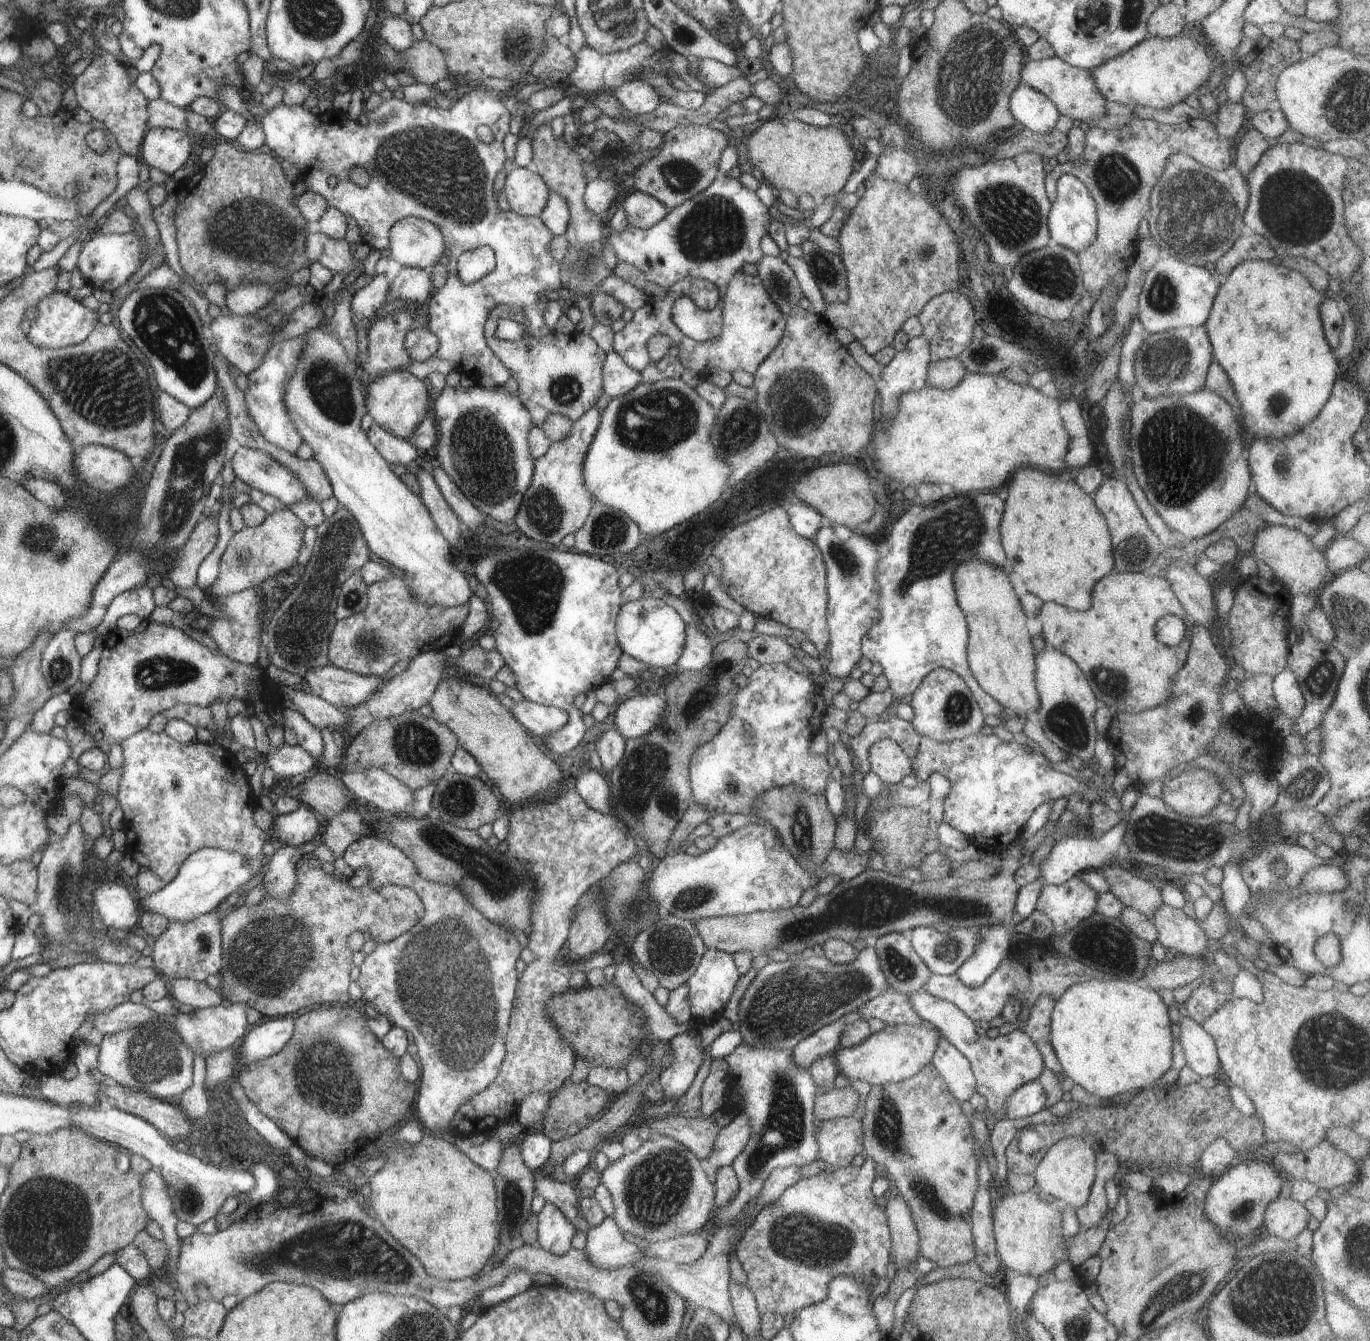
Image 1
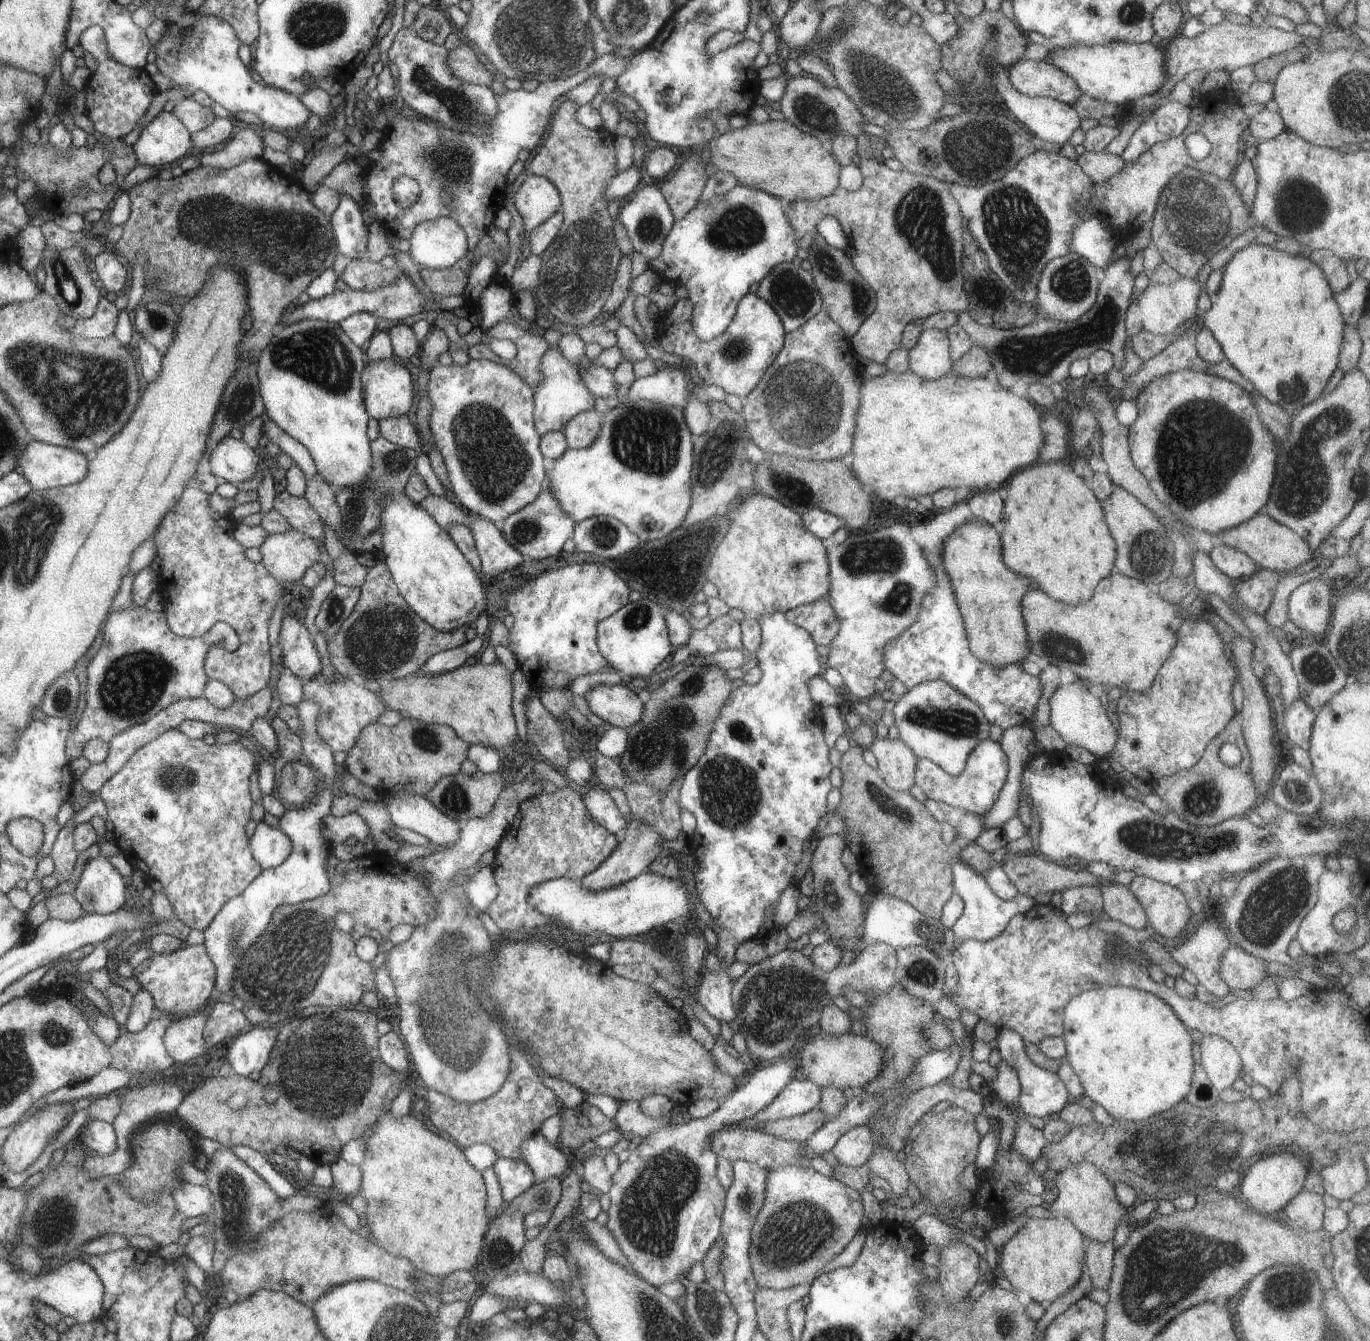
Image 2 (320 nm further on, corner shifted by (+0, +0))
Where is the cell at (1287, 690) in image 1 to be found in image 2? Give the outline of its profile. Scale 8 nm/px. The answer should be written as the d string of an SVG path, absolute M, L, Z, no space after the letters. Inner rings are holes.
M1300 698L1294 700L1284 712L1284 727L1290 747L1299 747L1302 751L1310 749L1310 738L1316 712L1310 709Z

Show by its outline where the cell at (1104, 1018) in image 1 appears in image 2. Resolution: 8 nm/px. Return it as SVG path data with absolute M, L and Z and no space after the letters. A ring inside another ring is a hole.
M1102 986L1083 991L1064 1006L1065 1058L1078 1076L1084 1095L1116 1119L1140 1123L1170 1110L1187 1098L1194 1076L1191 1031L1158 996L1131 987Z

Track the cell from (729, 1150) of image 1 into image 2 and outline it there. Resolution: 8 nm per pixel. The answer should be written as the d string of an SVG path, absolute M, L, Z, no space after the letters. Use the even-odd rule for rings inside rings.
M794 1078L767 1108L760 1110L752 1120L762 1126L766 1122L774 1122L785 1117L794 1117L810 1112L820 1105L820 1087L814 1082L801 1078Z

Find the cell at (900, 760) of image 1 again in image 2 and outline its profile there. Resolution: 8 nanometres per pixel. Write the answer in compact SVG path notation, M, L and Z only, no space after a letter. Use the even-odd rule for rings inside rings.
M886 737L877 739L869 749L877 761L876 770L889 788L910 791L915 785L917 757L904 742Z

